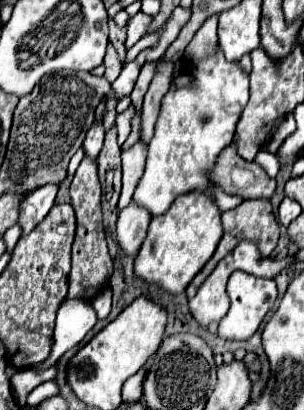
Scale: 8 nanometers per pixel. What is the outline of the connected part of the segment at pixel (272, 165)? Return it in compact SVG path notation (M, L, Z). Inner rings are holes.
M259 151L259 155L257 155L255 161L265 169L267 175L271 175L271 177L277 175L277 171L279 171L279 159L275 155L271 155L267 151Z

